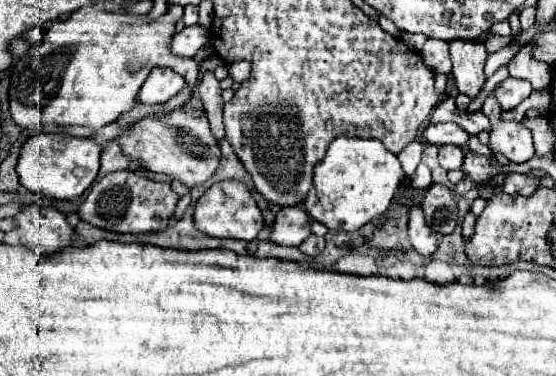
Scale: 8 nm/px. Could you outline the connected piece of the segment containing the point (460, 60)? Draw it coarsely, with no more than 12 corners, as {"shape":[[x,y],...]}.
{"shape":[[450,42],[458,90],[474,100],[486,82],[484,44]]}

